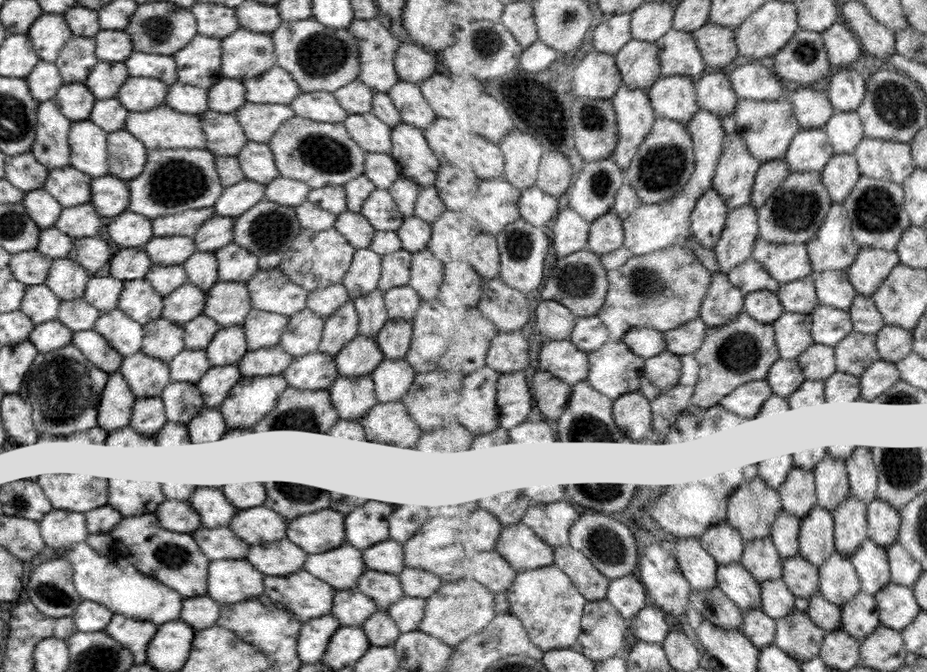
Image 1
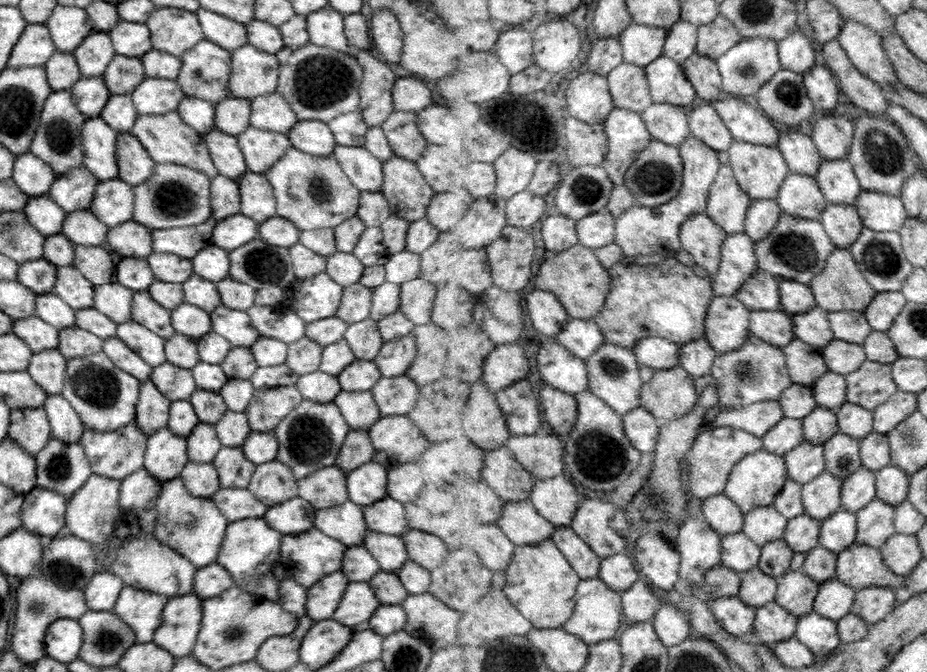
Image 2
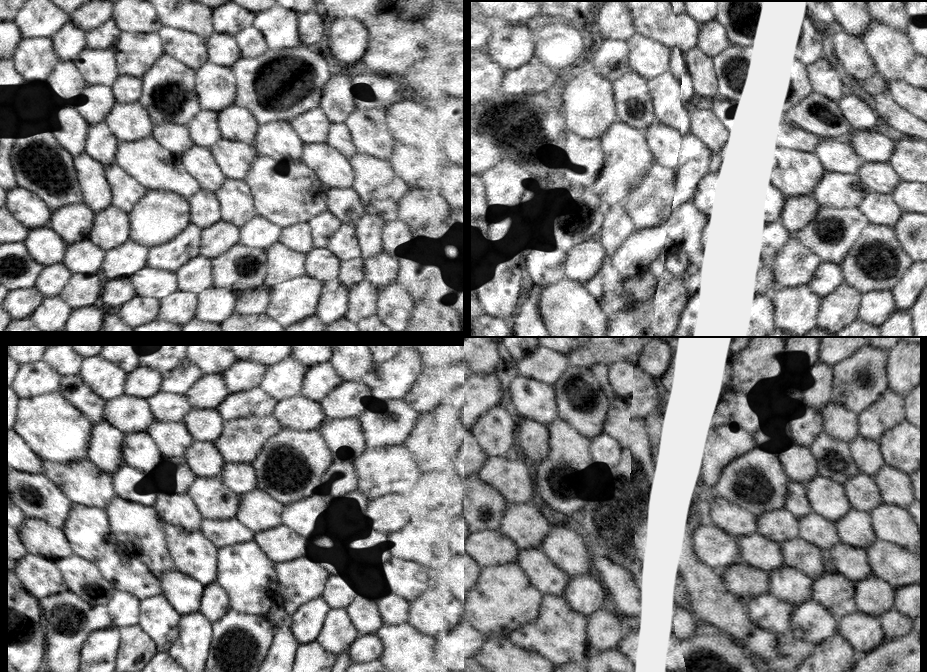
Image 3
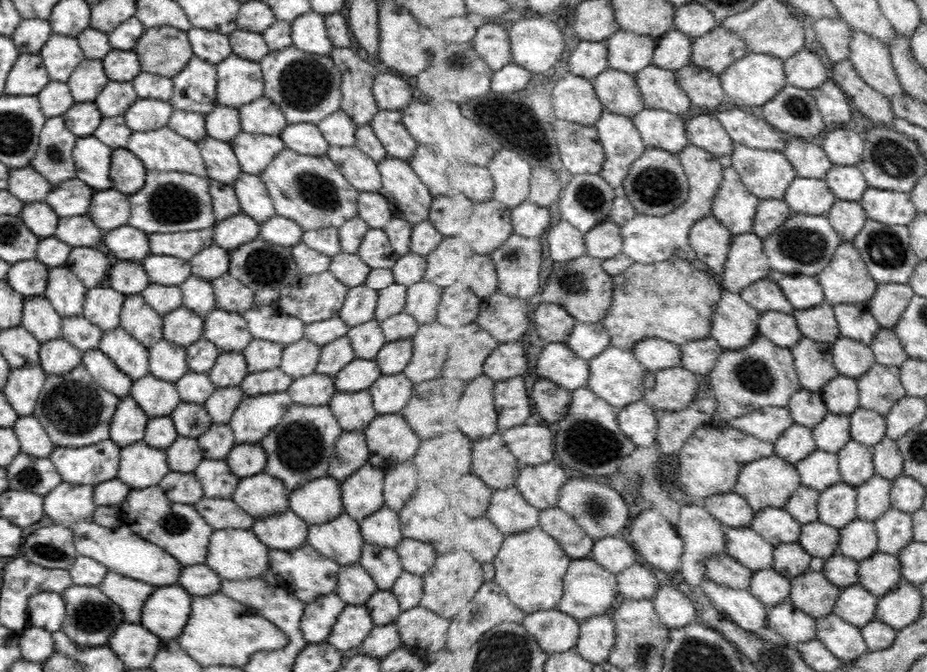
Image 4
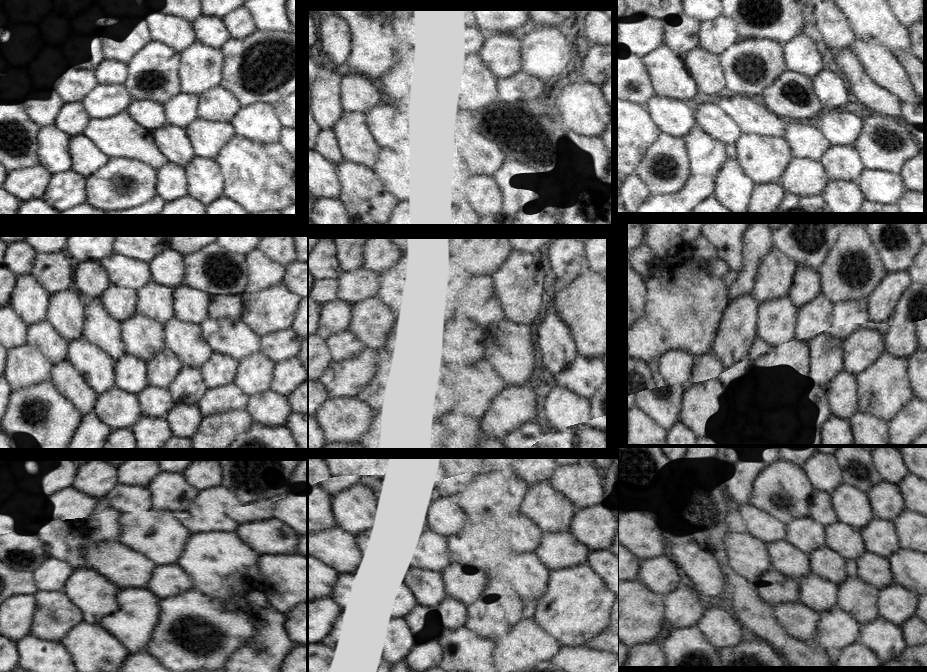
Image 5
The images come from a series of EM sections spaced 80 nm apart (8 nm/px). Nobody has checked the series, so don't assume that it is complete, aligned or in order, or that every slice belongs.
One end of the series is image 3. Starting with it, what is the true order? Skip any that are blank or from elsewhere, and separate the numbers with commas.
3, 5, 2, 4, 1

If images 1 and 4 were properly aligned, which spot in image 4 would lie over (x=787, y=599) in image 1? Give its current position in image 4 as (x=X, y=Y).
(x=803, y=556)

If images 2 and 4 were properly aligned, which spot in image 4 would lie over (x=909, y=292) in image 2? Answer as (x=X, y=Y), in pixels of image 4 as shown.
(x=914, y=285)

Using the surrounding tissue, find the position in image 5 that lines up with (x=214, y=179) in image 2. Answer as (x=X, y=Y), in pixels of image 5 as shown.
(x=162, y=165)

